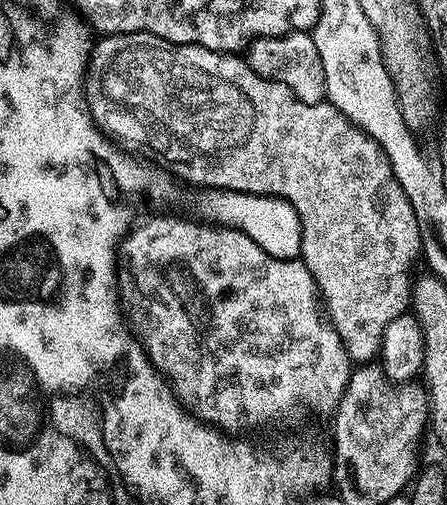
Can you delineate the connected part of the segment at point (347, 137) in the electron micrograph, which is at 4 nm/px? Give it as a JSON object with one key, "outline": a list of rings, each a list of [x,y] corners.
{"outline":[[[109,34],[109,64],[105,64],[105,44],[98,39],[91,53],[92,67],[103,70],[108,86],[116,93],[119,101],[137,104],[141,108],[149,108],[149,112],[157,112],[173,132],[181,132],[189,144],[197,144],[198,148],[208,150],[223,149],[227,158],[227,174],[219,181],[219,188],[224,192],[236,192],[244,194],[249,198],[260,198],[263,196],[275,196],[290,203],[295,213],[298,214],[302,226],[302,246],[300,259],[305,261],[307,270],[313,276],[317,284],[317,295],[323,305],[324,315],[328,323],[339,334],[343,346],[347,350],[350,361],[369,362],[378,355],[381,350],[381,339],[383,339],[387,326],[395,322],[395,318],[406,315],[411,304],[411,280],[409,282],[409,271],[413,268],[416,260],[422,259],[421,231],[419,222],[415,218],[415,210],[411,208],[411,202],[407,194],[403,192],[403,186],[393,178],[393,171],[385,153],[381,151],[379,142],[374,140],[358,128],[356,124],[350,124],[349,119],[332,104],[322,102],[320,104],[304,104],[300,98],[283,82],[275,82],[263,78],[255,72],[249,64],[248,59],[237,54],[227,52],[212,52],[198,44],[173,44],[173,52],[169,48],[137,48],[137,40],[121,40],[116,34]]]}

